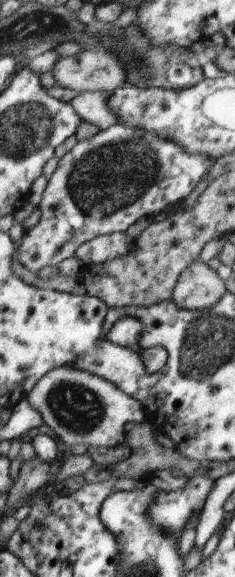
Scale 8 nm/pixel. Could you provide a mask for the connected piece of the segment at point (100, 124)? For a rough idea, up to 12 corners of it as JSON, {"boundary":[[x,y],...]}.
{"boundary":[[82,92],[71,101],[82,121],[104,131],[119,120],[112,94]]}

